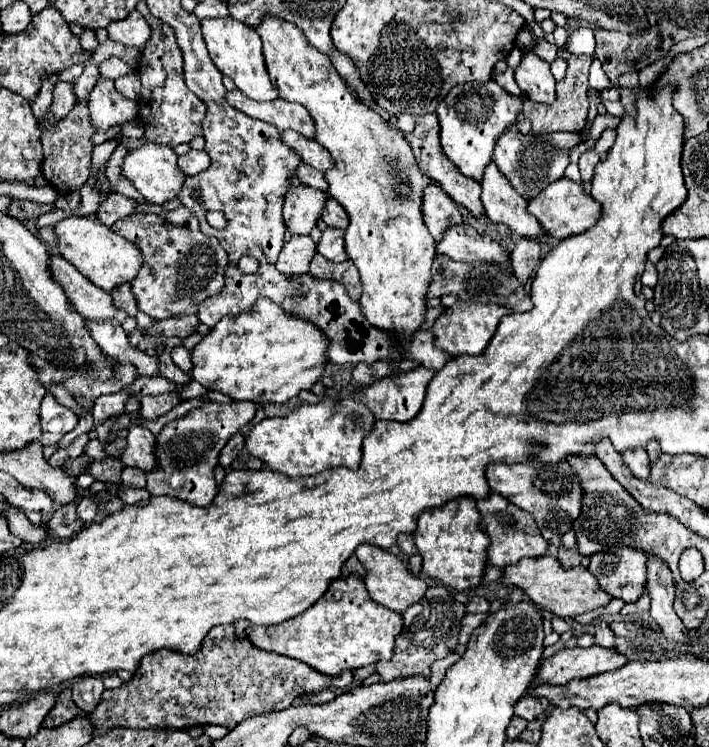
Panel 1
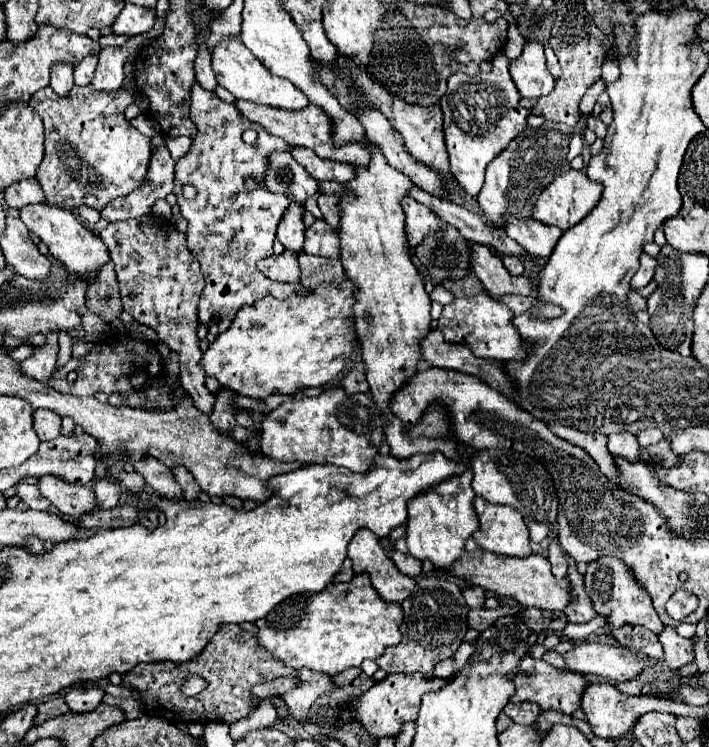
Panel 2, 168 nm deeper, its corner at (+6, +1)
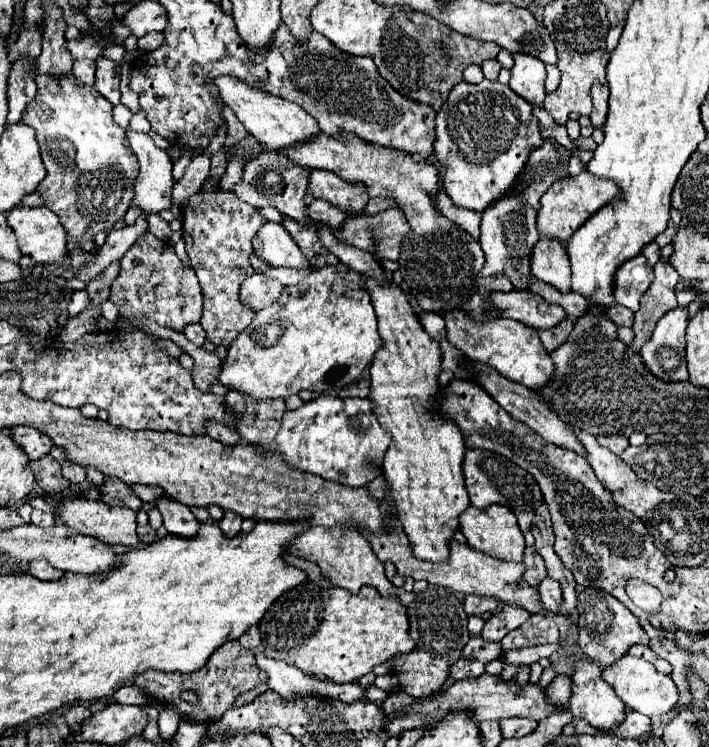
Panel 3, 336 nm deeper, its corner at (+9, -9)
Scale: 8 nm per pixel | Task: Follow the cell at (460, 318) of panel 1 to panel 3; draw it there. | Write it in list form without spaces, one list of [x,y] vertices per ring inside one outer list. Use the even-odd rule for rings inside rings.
[[[460,309],[448,311],[444,319],[446,319],[448,341],[454,347],[458,347],[470,361],[482,363],[486,367],[494,367],[506,379],[522,383],[532,391],[538,391],[540,387],[544,387],[544,383],[550,383],[554,379],[554,363],[548,351],[544,349],[544,345],[540,343],[536,329],[512,319],[476,323],[470,321],[466,313]]]

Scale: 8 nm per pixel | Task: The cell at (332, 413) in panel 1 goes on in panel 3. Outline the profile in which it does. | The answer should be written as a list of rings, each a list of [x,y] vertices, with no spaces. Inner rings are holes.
[[[320,395],[304,403],[300,409],[284,415],[282,427],[276,435],[276,451],[294,469],[308,471],[348,487],[362,487],[382,473],[382,459],[390,439],[392,437],[380,427],[370,399]]]

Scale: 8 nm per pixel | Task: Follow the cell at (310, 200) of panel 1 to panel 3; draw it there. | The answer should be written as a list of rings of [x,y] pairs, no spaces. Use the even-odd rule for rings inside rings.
[[[264,223],[252,239],[252,247],[254,253],[270,267],[310,267],[308,259],[304,259],[302,251],[280,223]]]

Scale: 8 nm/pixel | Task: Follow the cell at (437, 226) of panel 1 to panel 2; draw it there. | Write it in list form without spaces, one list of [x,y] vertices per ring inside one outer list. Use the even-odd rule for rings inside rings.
[[[413,197],[403,199],[403,211],[405,211],[405,223],[407,223],[407,237],[413,247],[423,243],[423,237],[427,233],[435,233],[443,229],[443,225],[449,225],[439,215],[435,215],[427,205],[415,201]]]

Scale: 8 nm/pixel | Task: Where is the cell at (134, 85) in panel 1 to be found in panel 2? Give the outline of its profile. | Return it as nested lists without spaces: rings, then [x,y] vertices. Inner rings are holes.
[[[91,85],[73,87],[69,97],[59,99],[51,87],[39,89],[29,105],[39,113],[45,125],[45,157],[37,169],[37,179],[45,191],[45,199],[51,205],[59,207],[79,207],[89,205],[101,211],[115,197],[123,197],[129,191],[143,187],[147,175],[147,163],[151,161],[151,139],[141,135],[131,123],[123,117],[123,109],[135,101],[135,93],[127,89],[95,93]]]

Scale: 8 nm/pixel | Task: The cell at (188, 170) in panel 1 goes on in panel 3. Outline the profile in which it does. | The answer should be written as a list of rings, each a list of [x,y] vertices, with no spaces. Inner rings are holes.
[[[126,129],[130,149],[140,161],[140,175],[134,185],[134,201],[144,215],[160,213],[172,205],[172,159],[166,151],[158,149],[150,135]]]

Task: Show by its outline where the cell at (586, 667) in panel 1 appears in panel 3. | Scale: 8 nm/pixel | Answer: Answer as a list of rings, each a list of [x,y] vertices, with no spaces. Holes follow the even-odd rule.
[[[624,655],[612,667],[606,667],[602,677],[604,677],[604,681],[608,685],[614,687],[616,695],[626,703],[628,709],[634,709],[634,711],[638,711],[642,715],[658,717],[658,715],[664,715],[664,713],[672,711],[674,705],[678,703],[678,689],[676,689],[672,677],[658,673],[652,663],[648,663],[648,661],[640,659],[640,657]]]

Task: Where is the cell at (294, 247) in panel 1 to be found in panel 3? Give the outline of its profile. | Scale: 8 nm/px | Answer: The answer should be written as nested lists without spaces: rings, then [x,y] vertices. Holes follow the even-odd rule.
[[[254,273],[252,277],[244,279],[244,283],[240,287],[240,301],[256,313],[256,311],[272,305],[276,301],[276,297],[282,293],[282,289],[284,289],[284,285],[280,285],[276,279]]]

